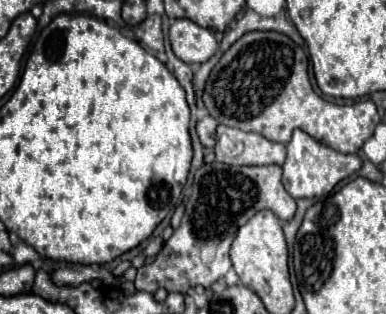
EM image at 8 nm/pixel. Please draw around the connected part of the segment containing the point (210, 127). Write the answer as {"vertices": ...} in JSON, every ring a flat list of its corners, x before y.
{"vertices":[[204,117,204,119,198,121,198,125,196,125,198,137,200,137,202,145,208,147,208,149,214,147,214,133,216,133,216,127,218,127,218,121,216,121,214,117]]}

